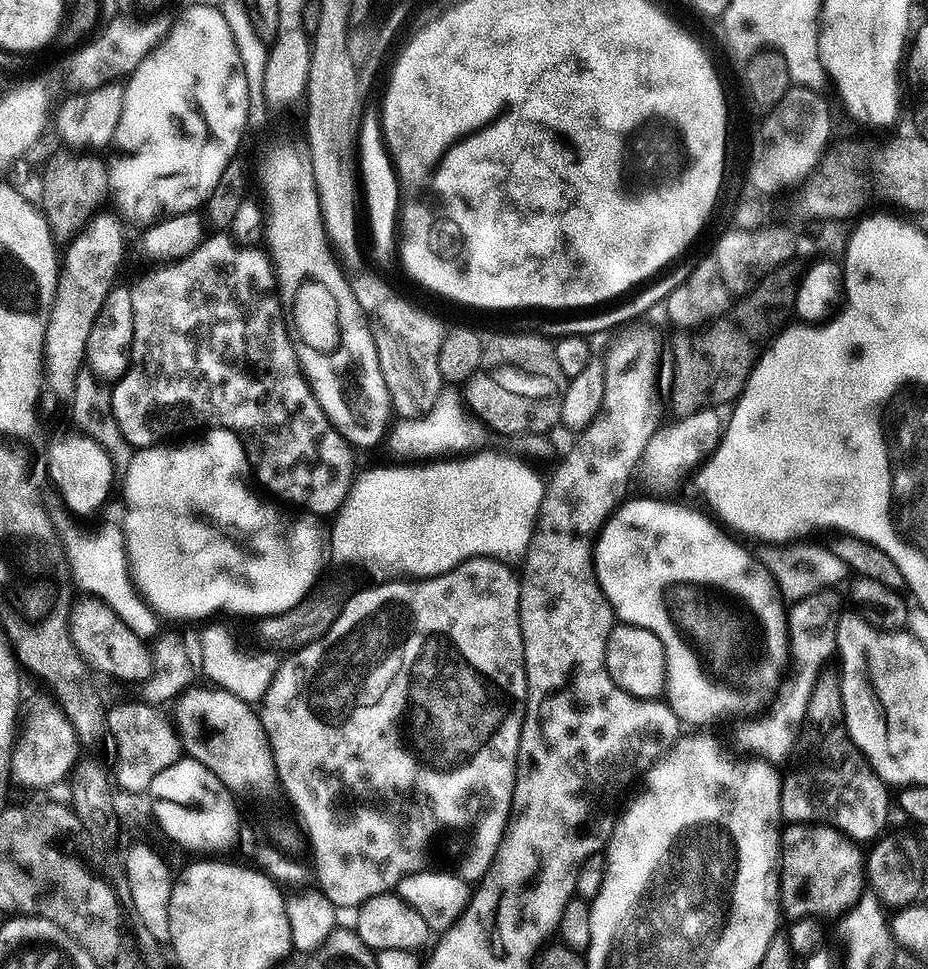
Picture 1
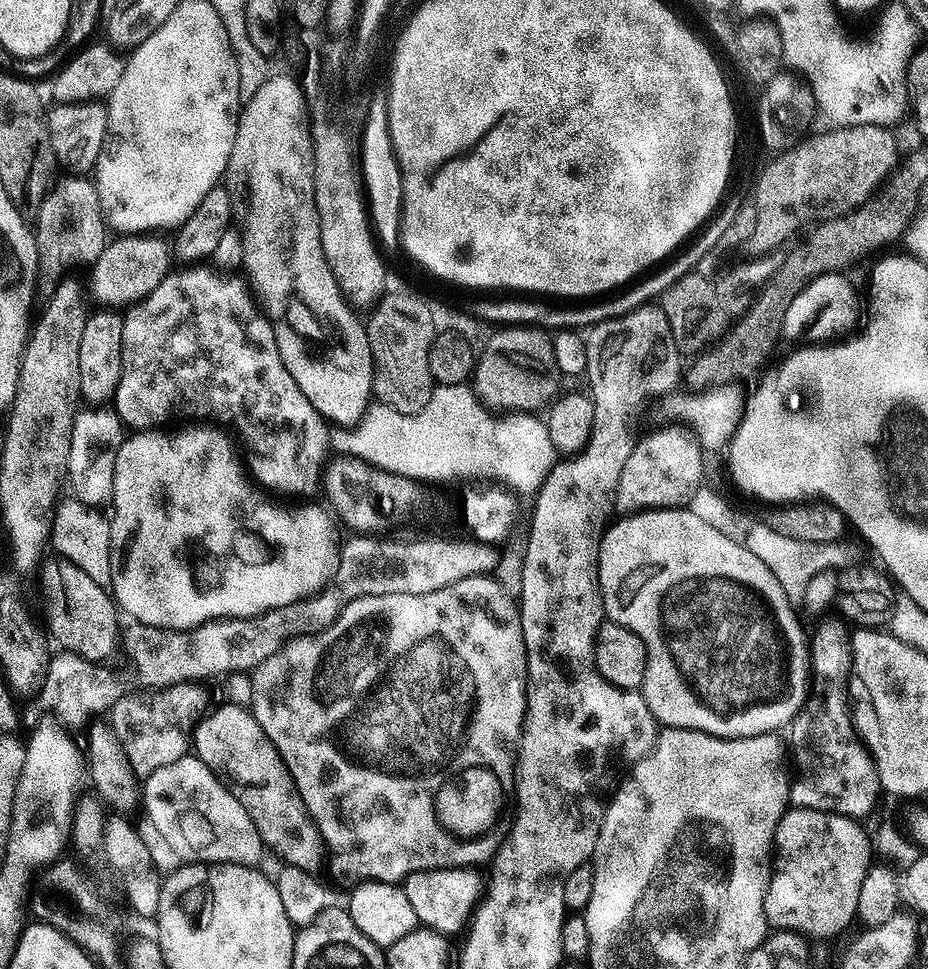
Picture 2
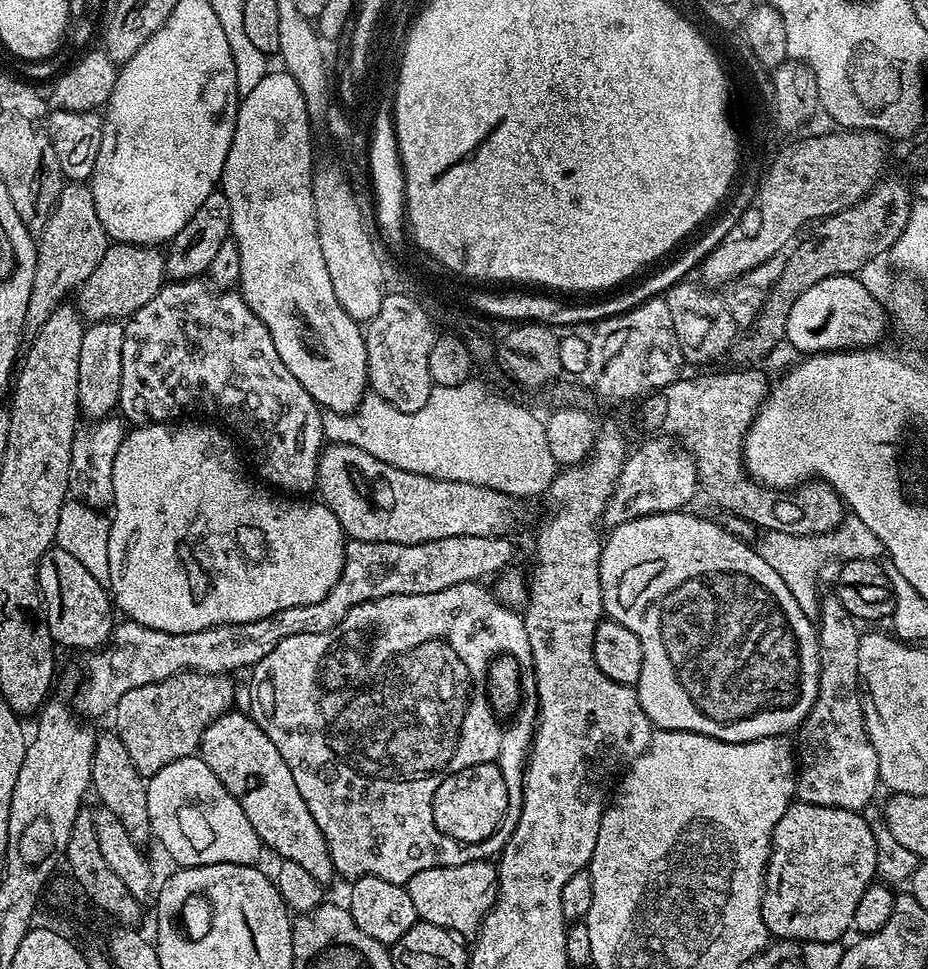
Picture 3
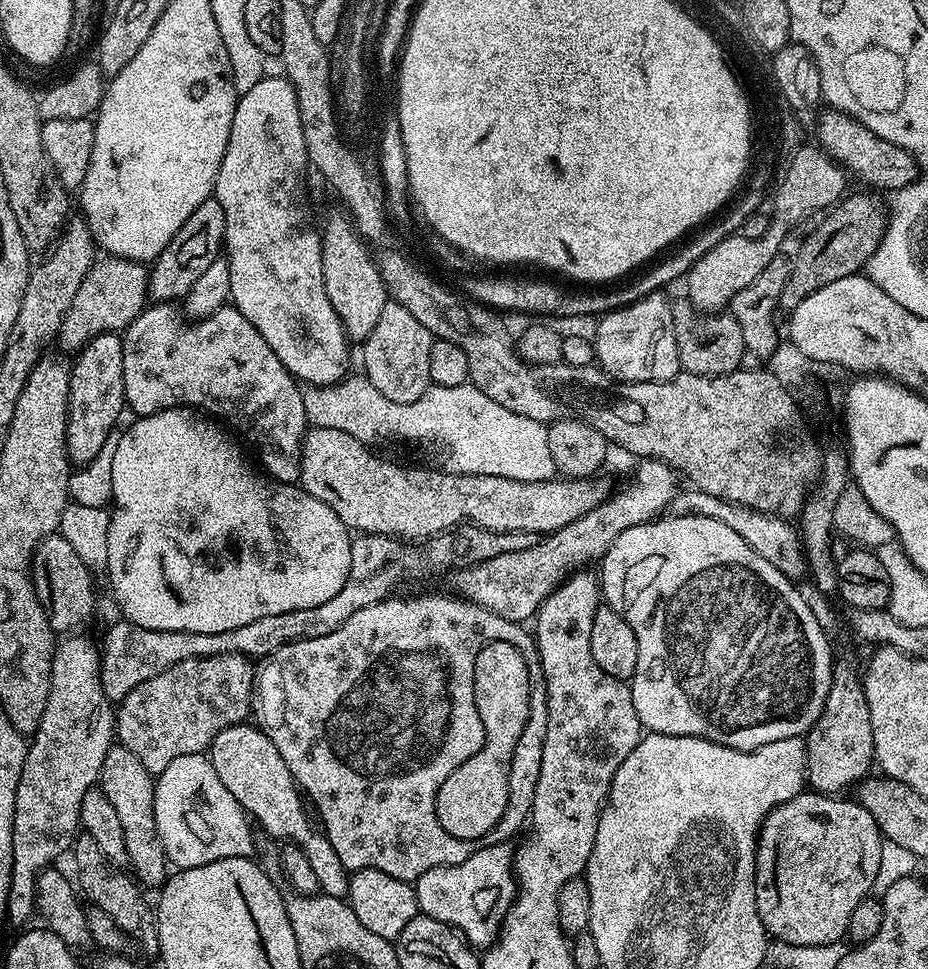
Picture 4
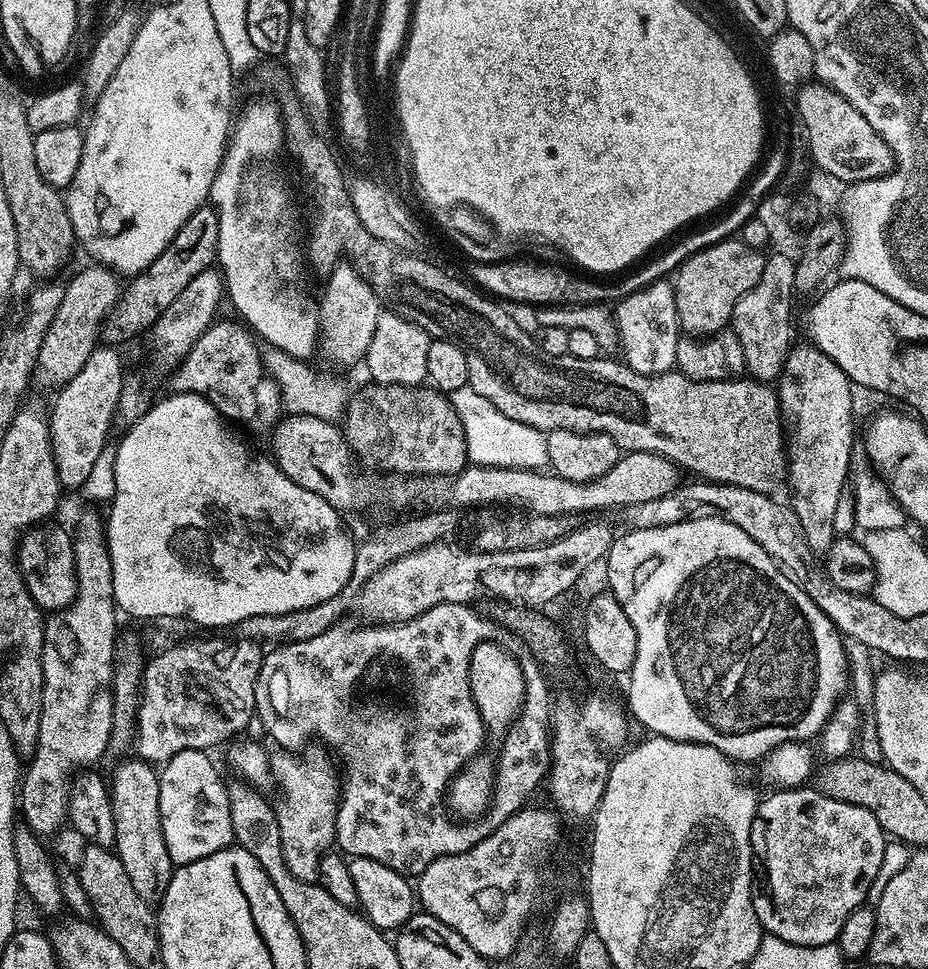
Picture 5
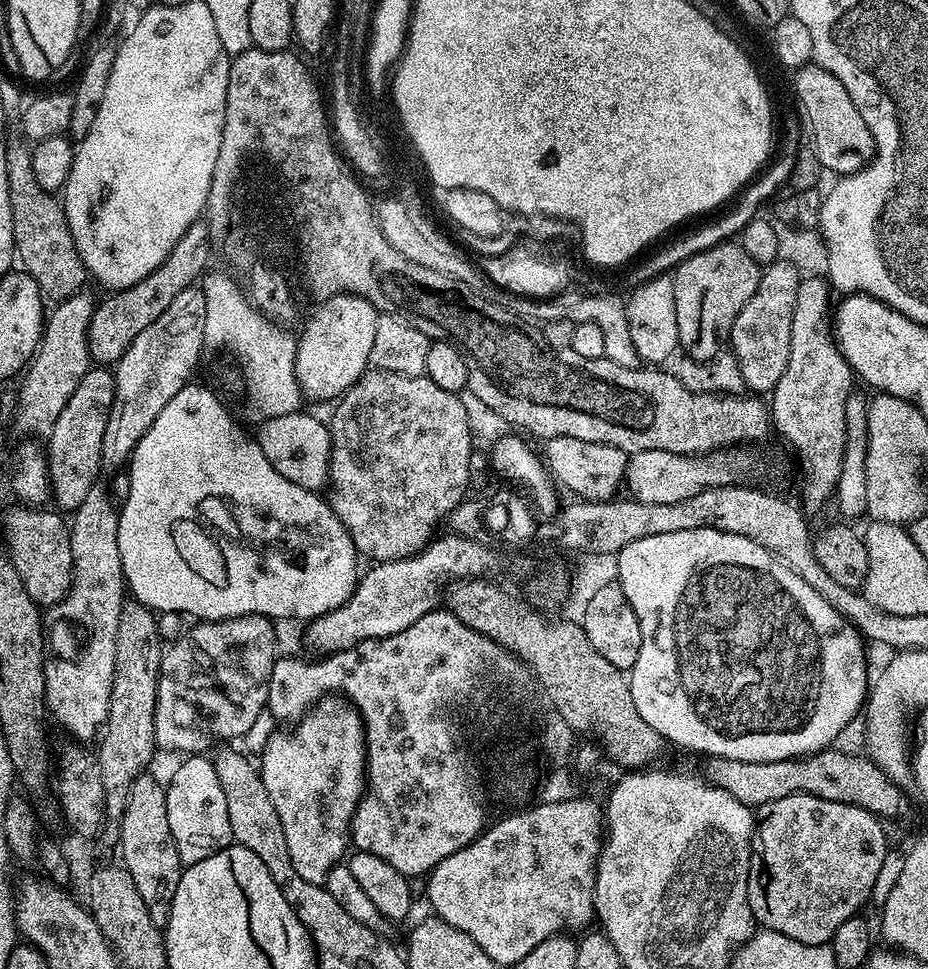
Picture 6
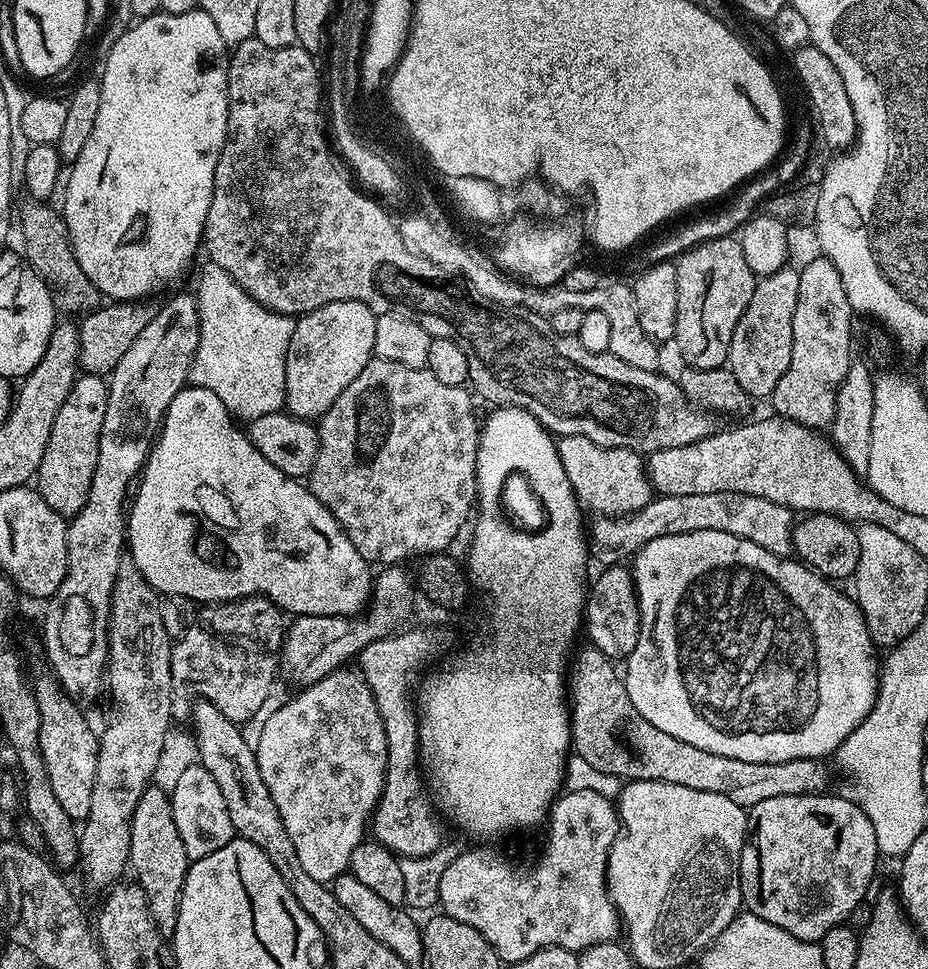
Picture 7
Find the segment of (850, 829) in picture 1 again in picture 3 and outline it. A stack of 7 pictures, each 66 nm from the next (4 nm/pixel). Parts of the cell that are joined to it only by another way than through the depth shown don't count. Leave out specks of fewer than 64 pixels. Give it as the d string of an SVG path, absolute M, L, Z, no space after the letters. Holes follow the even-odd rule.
M828 590L819 599L820 615L818 617L817 640L819 642L819 688L815 704L800 725L796 734L796 752L798 755L798 773L796 779L796 796L801 803L826 805L831 808L846 808L863 811L864 806L879 789L878 758L873 744L865 730L863 697L858 674L858 646L861 631L857 621L838 598L834 590Z

